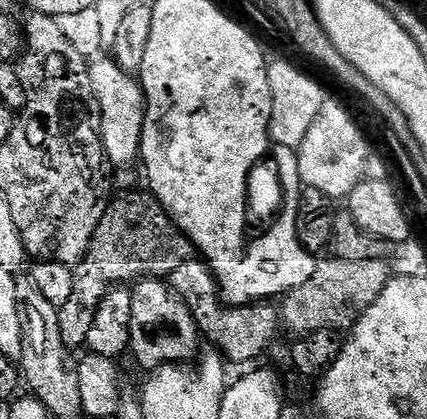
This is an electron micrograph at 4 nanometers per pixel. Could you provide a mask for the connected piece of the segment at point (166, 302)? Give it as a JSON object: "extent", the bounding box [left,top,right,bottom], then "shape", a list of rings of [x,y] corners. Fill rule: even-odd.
{"extent":[129,277,201,371],"shape":[[[148,277],[134,282],[131,289],[131,306],[133,307],[133,315],[131,316],[131,347],[129,353],[130,356],[135,356],[136,363],[144,371],[157,369],[160,365],[189,363],[196,358],[196,355],[200,352],[199,341],[201,345],[199,328],[189,311],[189,307],[185,307],[185,303],[173,292],[166,280],[158,277]]]}

